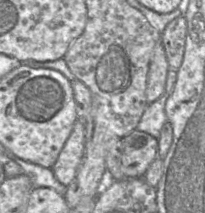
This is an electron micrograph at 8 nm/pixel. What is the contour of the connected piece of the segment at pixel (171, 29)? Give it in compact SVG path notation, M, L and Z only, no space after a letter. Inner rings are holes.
M179 16L169 22L161 33L161 41L165 50L169 70L178 71L181 66L185 40L187 34L187 21Z

